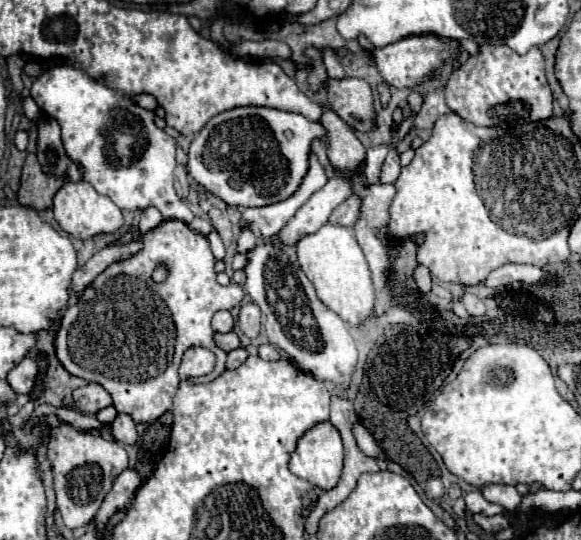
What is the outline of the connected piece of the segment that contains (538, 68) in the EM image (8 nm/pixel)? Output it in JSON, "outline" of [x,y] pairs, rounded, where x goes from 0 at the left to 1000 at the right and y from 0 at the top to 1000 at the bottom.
{"outline":[[[830,83],[823,102],[809,106],[792,128],[778,135],[764,176],[775,206],[792,213],[799,224],[830,235],[861,235],[871,224],[936,224],[940,217],[950,217],[950,169],[936,139],[936,106],[926,87],[912,91],[905,102],[892,102],[878,87]]]}

